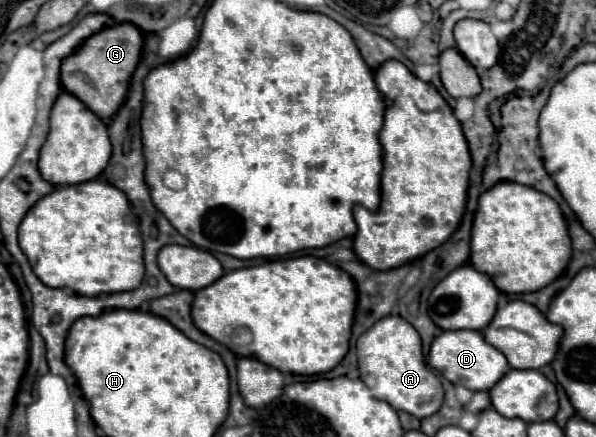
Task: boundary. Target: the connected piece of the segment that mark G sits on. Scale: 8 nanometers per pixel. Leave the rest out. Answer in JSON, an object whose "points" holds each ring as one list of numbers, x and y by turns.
{"points":[[120,23,100,33,88,37,82,47,76,49,70,57,62,61,62,87,84,101,88,109,92,109,100,119,112,119,120,105,124,103,130,77,140,61,142,51,142,31,132,23]]}

